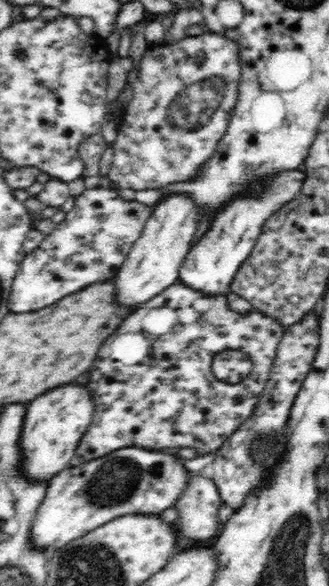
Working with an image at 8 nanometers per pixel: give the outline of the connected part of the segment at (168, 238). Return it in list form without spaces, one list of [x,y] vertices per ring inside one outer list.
[[[172,193],[161,198],[146,220],[144,228],[129,250],[119,274],[114,278],[116,303],[134,312],[142,304],[173,285],[179,278],[180,268],[190,250],[196,234],[200,209],[194,197],[184,193]]]

